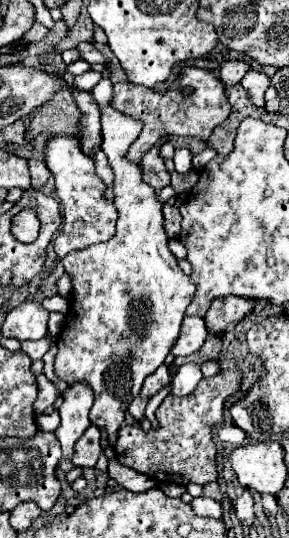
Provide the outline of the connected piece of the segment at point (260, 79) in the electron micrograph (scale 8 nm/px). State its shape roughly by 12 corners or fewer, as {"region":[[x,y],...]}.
{"region":[[250,70],[242,88],[256,106],[264,106],[270,76]]}

